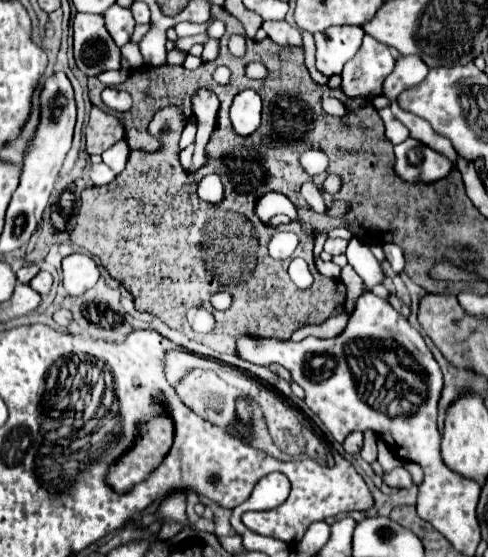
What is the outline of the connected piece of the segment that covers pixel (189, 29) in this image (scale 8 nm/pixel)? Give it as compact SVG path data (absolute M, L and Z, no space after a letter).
M209 20L207 24L193 24L193 22L181 22L175 26L175 32L177 32L177 38L185 38L185 36L195 36L195 34L201 34L205 32L205 28L211 24L213 20Z

